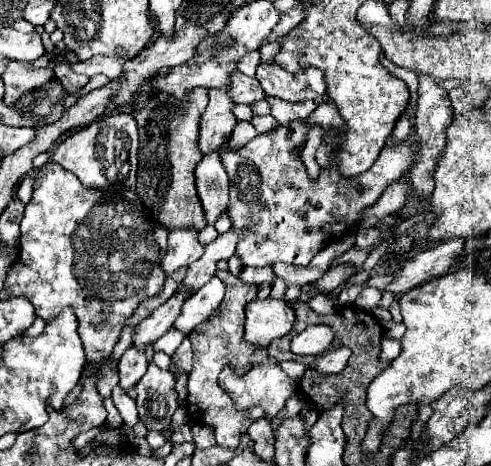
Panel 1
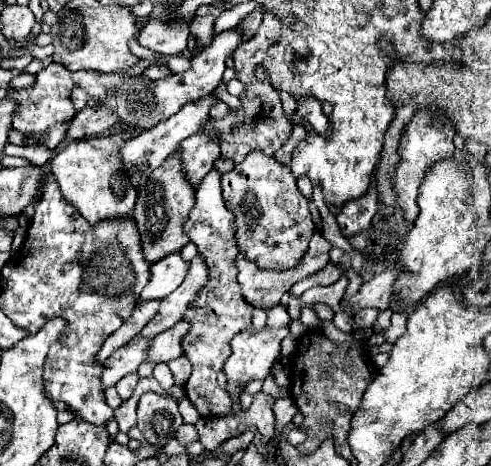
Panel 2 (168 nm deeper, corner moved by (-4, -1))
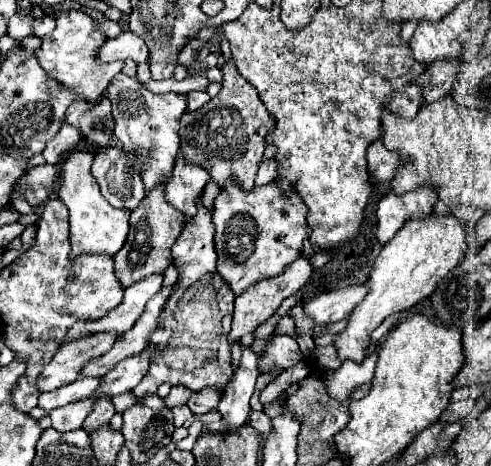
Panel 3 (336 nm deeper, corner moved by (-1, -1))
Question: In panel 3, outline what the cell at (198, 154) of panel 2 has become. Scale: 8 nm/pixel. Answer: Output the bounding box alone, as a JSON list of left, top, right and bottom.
[166,152,208,218]

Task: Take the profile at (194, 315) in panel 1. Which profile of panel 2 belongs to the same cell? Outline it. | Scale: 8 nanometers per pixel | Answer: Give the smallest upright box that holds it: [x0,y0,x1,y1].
[147,320,189,364]

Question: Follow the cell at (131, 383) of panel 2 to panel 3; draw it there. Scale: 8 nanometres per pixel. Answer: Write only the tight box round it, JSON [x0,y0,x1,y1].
[84,398,116,432]

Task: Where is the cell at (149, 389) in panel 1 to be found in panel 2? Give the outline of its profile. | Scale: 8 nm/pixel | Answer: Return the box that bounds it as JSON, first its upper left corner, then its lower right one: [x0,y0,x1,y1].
[137,392,183,446]

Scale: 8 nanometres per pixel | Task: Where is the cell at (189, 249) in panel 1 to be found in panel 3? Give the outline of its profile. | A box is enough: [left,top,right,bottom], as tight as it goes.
[66,274,164,340]

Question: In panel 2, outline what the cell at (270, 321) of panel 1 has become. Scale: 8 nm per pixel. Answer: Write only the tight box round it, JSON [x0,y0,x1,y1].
[225,326,289,402]

